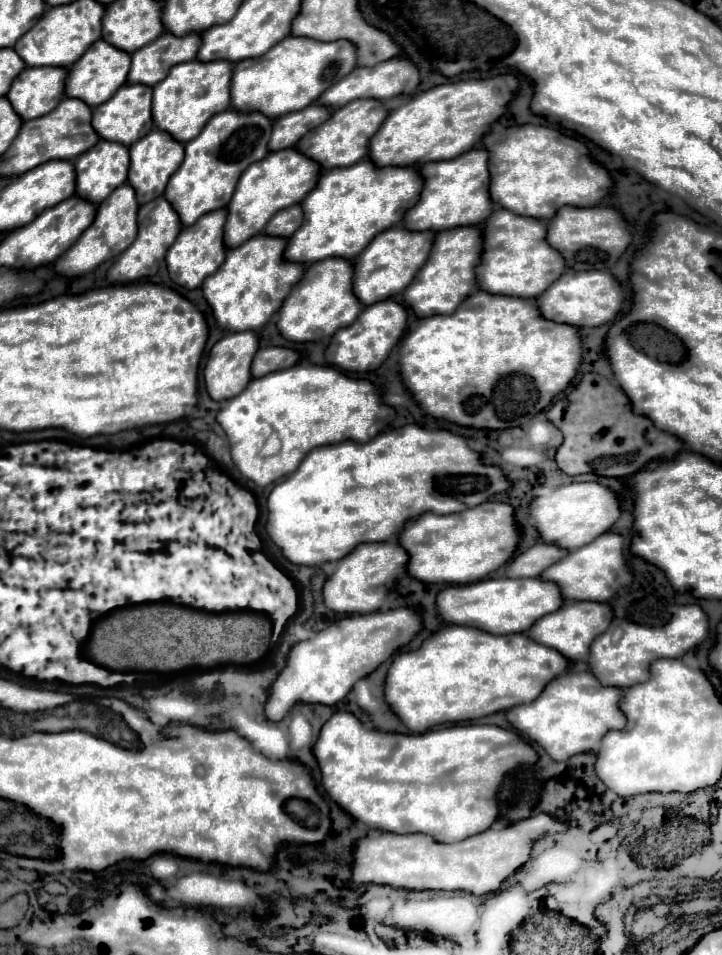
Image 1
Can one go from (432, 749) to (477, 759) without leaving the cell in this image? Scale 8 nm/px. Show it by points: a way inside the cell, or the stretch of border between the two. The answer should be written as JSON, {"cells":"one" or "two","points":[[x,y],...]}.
{"cells":"one","points":[[448,741],[468,749]]}

